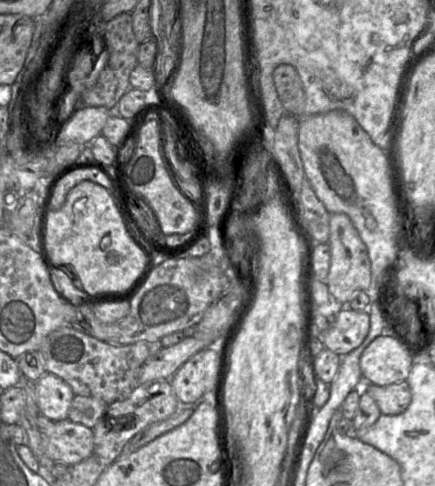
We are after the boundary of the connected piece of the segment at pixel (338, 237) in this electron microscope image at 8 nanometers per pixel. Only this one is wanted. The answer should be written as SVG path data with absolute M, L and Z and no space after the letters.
M344 213L330 214L330 270L326 280L330 294L337 302L347 305L360 291L371 290L371 262L368 249L350 217Z

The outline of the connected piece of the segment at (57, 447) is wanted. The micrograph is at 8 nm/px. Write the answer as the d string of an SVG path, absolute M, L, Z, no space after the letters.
M68 419L55 422L43 434L45 454L55 463L73 466L87 459L93 452L92 429Z

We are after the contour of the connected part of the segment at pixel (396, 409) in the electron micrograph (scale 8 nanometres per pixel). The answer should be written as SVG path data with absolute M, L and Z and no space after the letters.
M407 381L388 386L378 386L364 383L362 390L367 391L376 401L384 415L398 415L403 413L412 401L411 389Z

